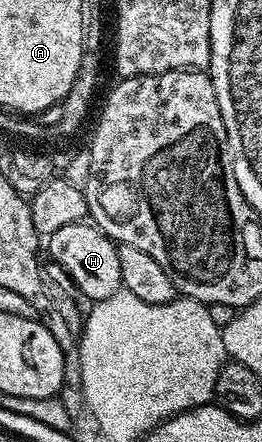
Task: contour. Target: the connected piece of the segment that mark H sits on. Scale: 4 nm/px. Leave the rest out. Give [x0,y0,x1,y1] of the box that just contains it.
[45,220,123,302]

